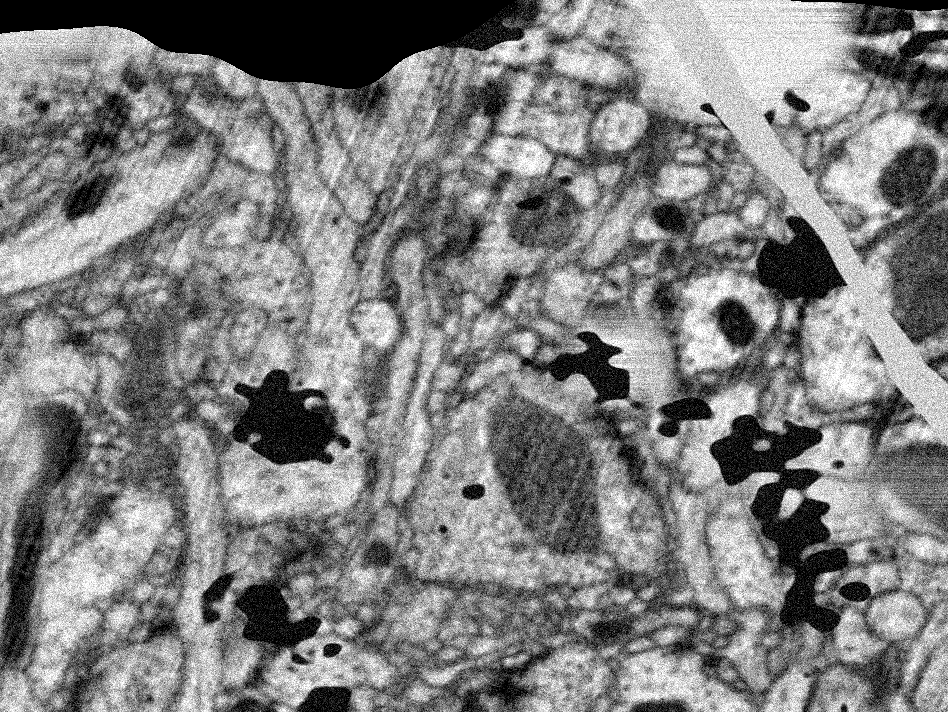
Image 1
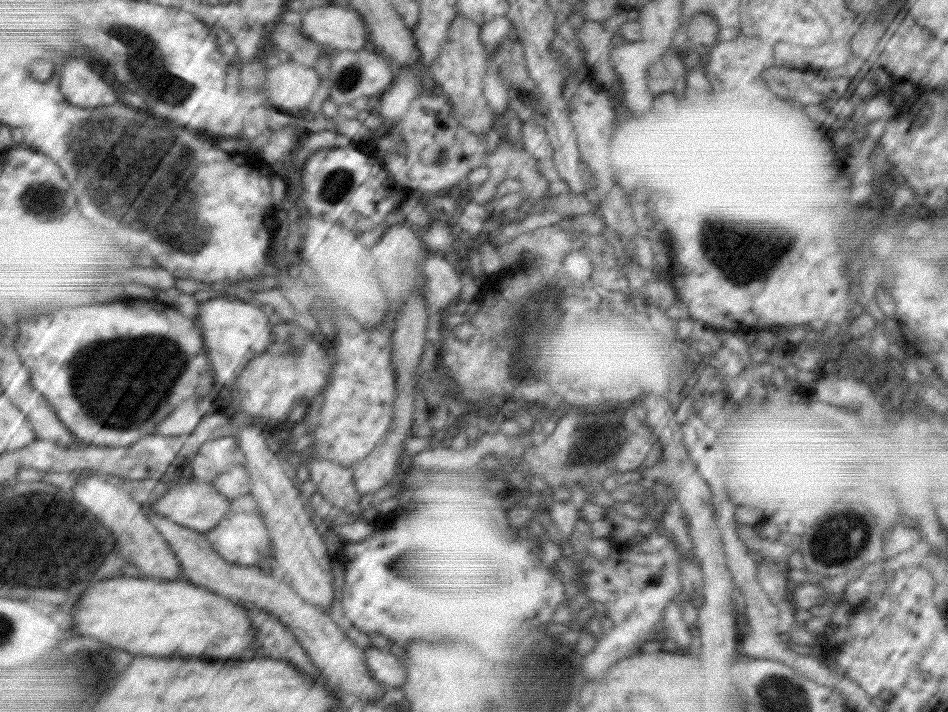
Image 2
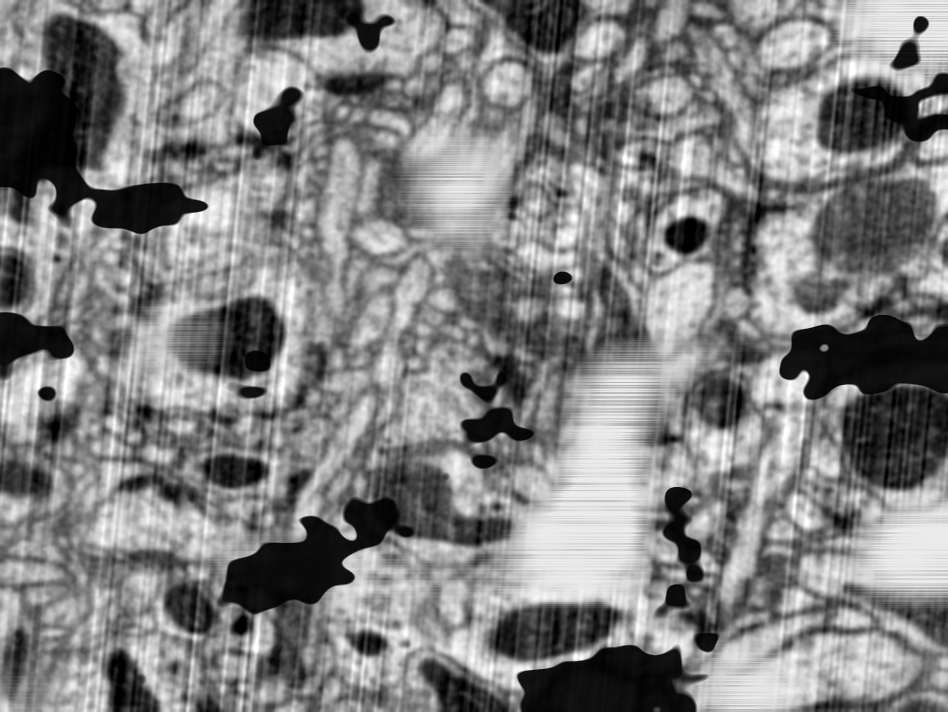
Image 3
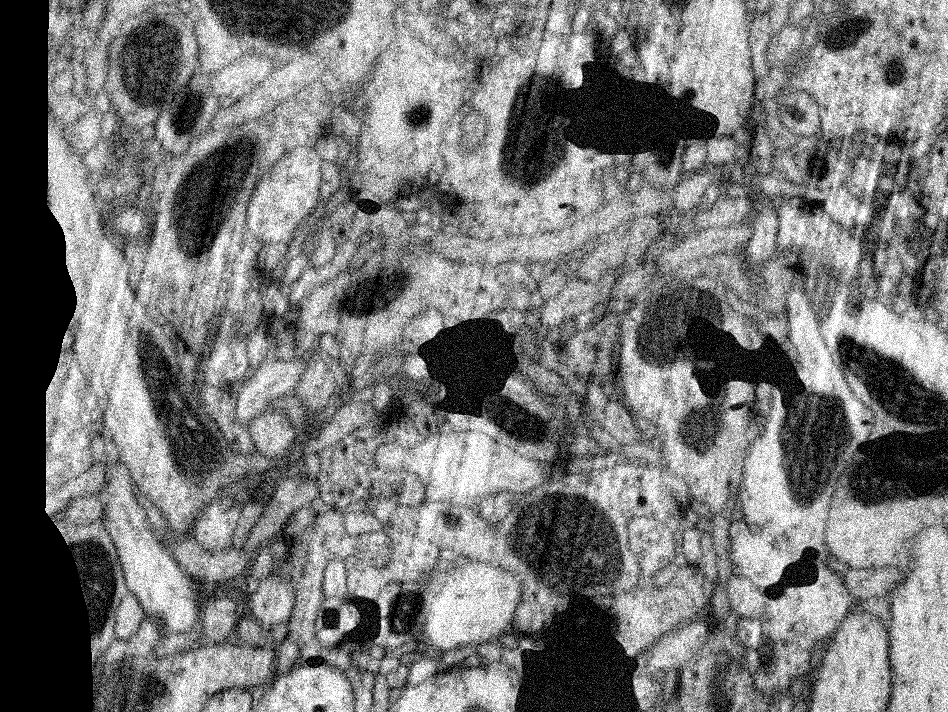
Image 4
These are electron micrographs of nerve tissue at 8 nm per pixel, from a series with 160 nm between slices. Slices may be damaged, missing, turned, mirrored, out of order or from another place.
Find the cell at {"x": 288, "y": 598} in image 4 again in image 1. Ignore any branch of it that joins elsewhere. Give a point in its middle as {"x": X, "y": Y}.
{"x": 677, "y": 181}

